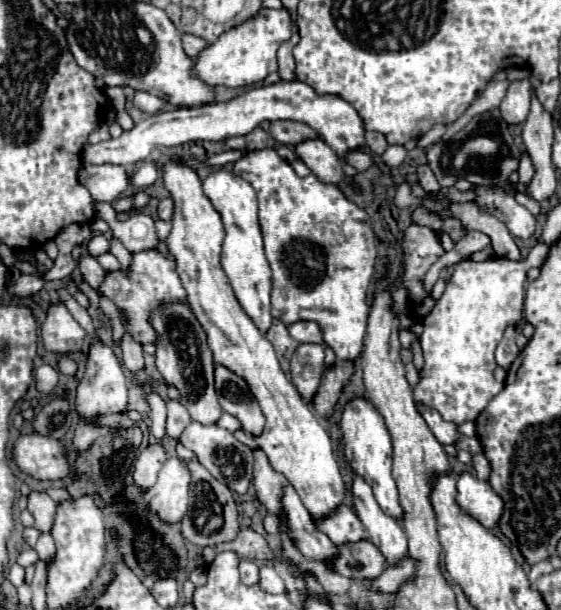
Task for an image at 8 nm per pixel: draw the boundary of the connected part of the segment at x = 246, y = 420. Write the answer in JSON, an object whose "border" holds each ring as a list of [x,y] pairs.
{"border":[[[216,365],[216,393],[222,409],[236,419],[242,421],[244,431],[252,435],[260,435],[264,429],[264,415],[254,399],[250,395],[250,389],[242,377],[226,369],[224,365]]]}

